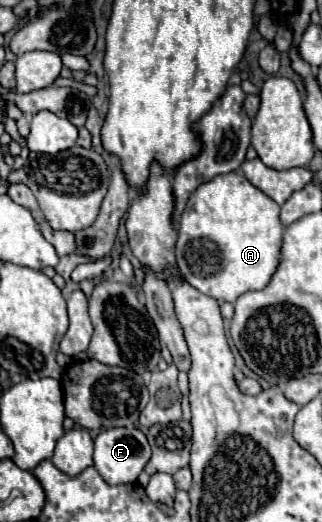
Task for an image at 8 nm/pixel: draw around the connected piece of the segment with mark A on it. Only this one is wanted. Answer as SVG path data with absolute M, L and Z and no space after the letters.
M228 172L200 184L180 218L174 246L180 274L206 296L220 302L234 302L250 290L262 290L280 258L284 226L278 218L280 206L262 190L256 190L240 172Z

